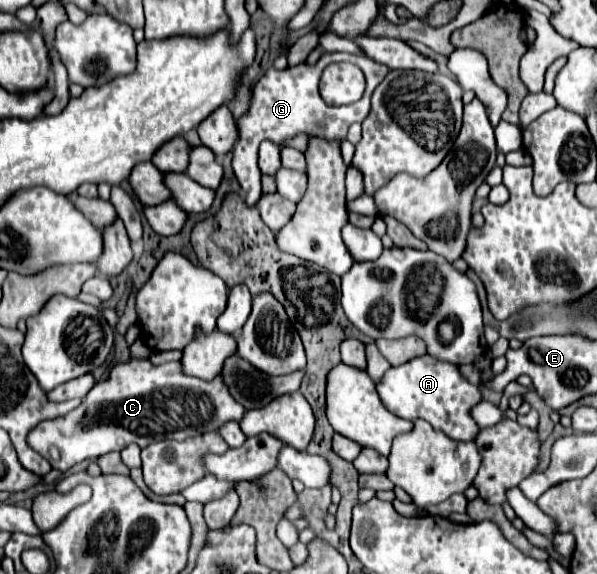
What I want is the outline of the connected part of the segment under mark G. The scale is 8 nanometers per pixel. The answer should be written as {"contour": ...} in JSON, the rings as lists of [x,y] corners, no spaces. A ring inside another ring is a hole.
{"contour":[[[324,52],[320,56],[320,60],[314,66],[306,66],[306,64],[298,64],[294,68],[284,68],[284,70],[276,70],[276,68],[268,68],[264,72],[264,76],[256,82],[254,86],[254,98],[252,98],[252,106],[248,110],[248,114],[244,114],[238,120],[238,130],[240,130],[240,138],[234,146],[234,158],[232,158],[232,168],[234,174],[240,182],[242,188],[242,196],[246,206],[254,206],[258,202],[258,192],[260,192],[260,170],[258,170],[258,146],[264,138],[270,138],[272,142],[276,142],[278,146],[282,146],[282,142],[290,136],[296,134],[320,134],[322,138],[340,138],[344,140],[348,126],[352,122],[362,122],[366,118],[366,114],[370,112],[370,96],[374,92],[374,88],[378,86],[378,82],[382,82],[382,78],[388,74],[388,66],[378,64],[366,56],[356,56],[356,54],[348,54],[348,52]],[[332,62],[352,62],[356,64],[364,76],[366,76],[366,90],[362,94],[362,98],[354,104],[346,104],[346,106],[328,106],[320,94],[318,94],[318,82],[322,76],[322,70],[332,64]]]}

